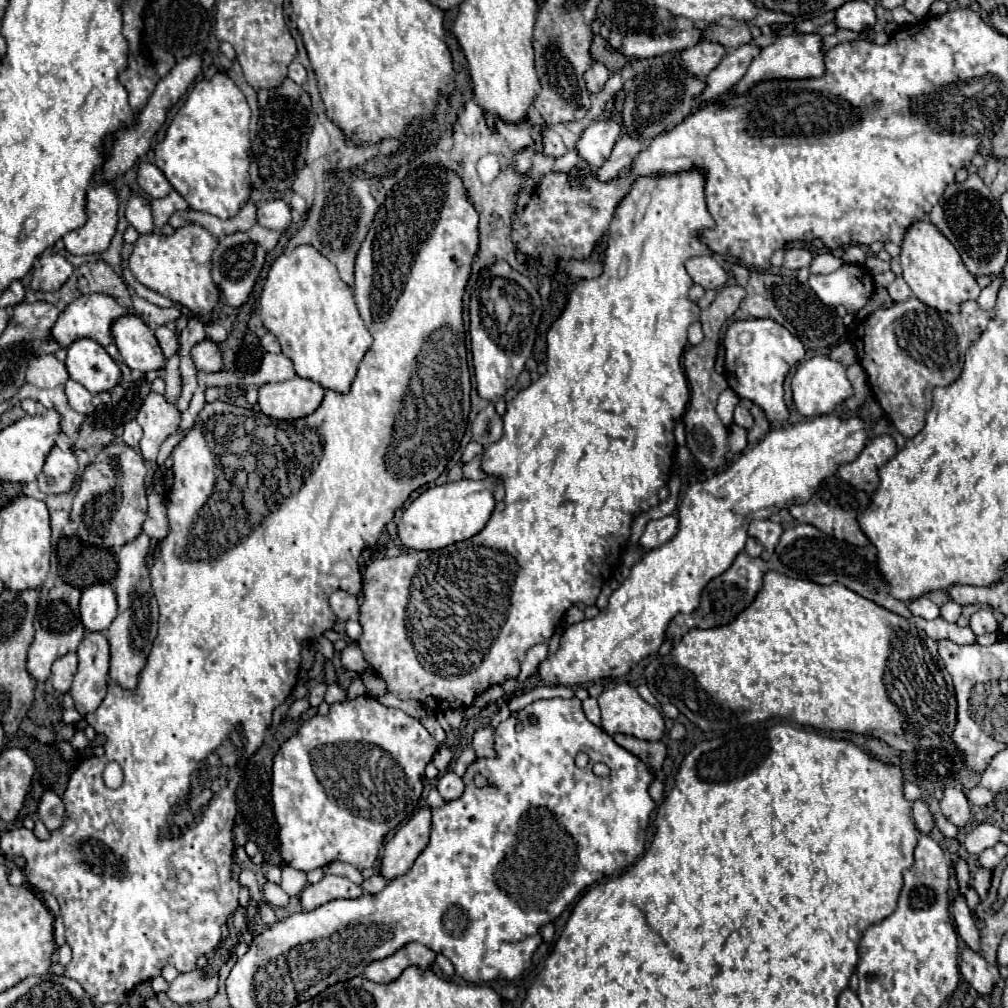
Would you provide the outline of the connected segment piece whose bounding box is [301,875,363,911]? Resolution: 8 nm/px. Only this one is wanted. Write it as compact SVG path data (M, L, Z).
M325 875L319 883L307 885L301 893L301 905L305 911L311 911L333 899L357 899L363 895L363 889L351 883L347 877Z

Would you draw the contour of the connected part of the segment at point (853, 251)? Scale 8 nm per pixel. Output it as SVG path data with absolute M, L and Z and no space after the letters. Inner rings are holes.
M849 245L849 247L845 247L843 249L843 263L853 263L853 265L863 265L865 263L865 259L867 259L867 255L865 255L865 251L859 247L859 245Z

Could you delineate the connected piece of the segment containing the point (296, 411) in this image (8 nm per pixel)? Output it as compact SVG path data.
M293 377L283 383L267 383L259 387L259 409L275 419L301 419L311 415L323 401L325 389L309 379Z

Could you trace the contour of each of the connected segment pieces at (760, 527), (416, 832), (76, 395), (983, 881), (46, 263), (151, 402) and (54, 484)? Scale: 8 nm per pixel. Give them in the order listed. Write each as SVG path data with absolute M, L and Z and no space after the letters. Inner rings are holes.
M765 519L765 521L751 521L751 525L749 525L749 535L759 539L769 553L773 553L775 545L779 543L781 533L783 533L783 527L779 523L769 521L769 519Z
M429 807L419 809L385 845L381 859L381 875L395 879L411 869L417 855L427 847L431 831L431 811Z
M67 381L65 383L65 393L67 393L67 397L69 397L69 405L77 411L77 413L87 413L89 409L91 409L91 393L83 387L83 385L79 385L79 383L75 383L75 381Z
M979 867L978 871L974 875L972 885L975 887L980 901L985 899L985 897L987 896L987 891L990 887L990 883L991 873L987 869Z
M45 251L31 271L31 287L35 291L57 291L73 275L73 265L59 253Z
M149 393L137 413L137 421L143 427L143 439L139 441L141 455L147 461L155 463L161 443L171 433L175 433L181 421L181 413L175 409L175 405L167 403L163 395Z
M55 447L47 461L45 467L39 475L39 489L47 495L59 495L59 493L69 493L73 489L73 483L77 479L79 465L73 455L73 451L65 451Z

